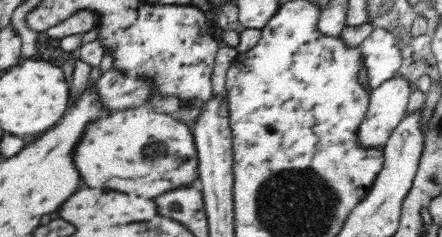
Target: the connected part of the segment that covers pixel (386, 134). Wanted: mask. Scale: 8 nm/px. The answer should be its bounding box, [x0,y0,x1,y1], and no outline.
[356,75,409,150]

